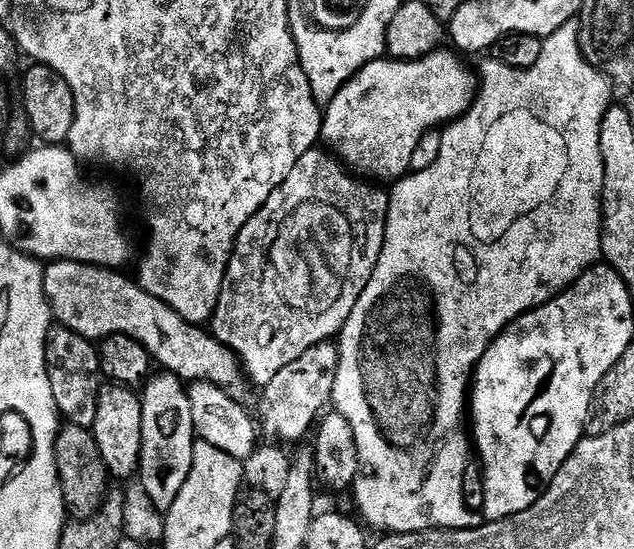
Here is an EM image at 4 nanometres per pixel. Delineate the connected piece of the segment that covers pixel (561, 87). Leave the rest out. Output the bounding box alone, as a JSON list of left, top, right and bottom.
[332,19,612,533]

